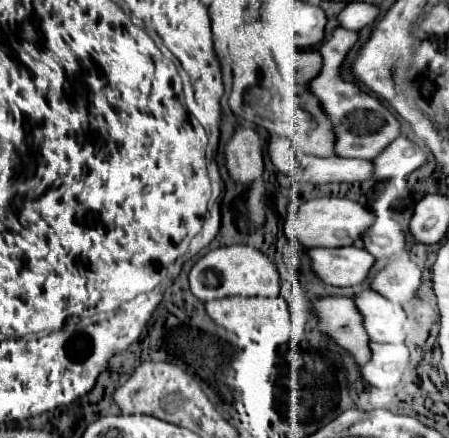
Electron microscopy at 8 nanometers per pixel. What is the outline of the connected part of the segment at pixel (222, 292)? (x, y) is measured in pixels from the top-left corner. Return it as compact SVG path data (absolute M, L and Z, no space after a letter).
M230 245L222 249L214 249L206 253L190 271L188 275L190 291L196 299L202 303L212 301L212 299L222 299L222 297L276 297L280 293L280 281L278 281L278 271L272 265L272 261L262 255L258 249L248 247L248 245Z

